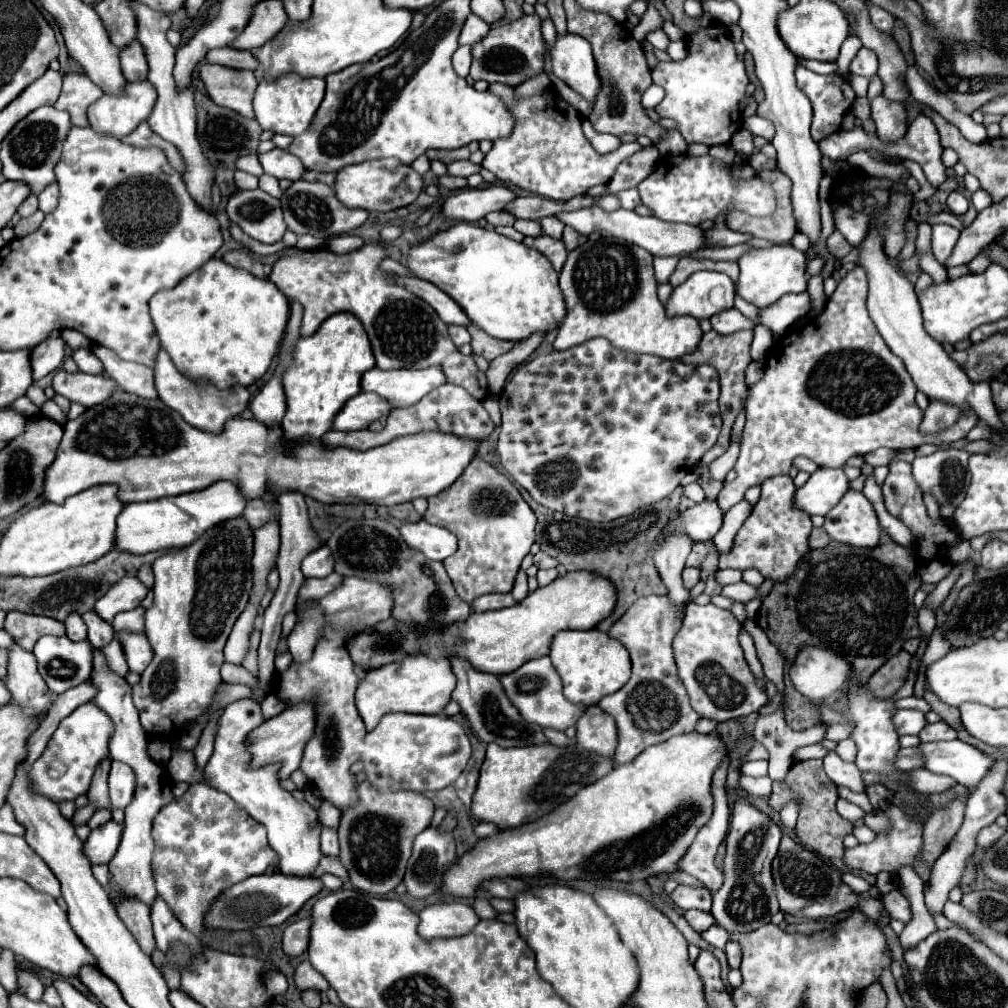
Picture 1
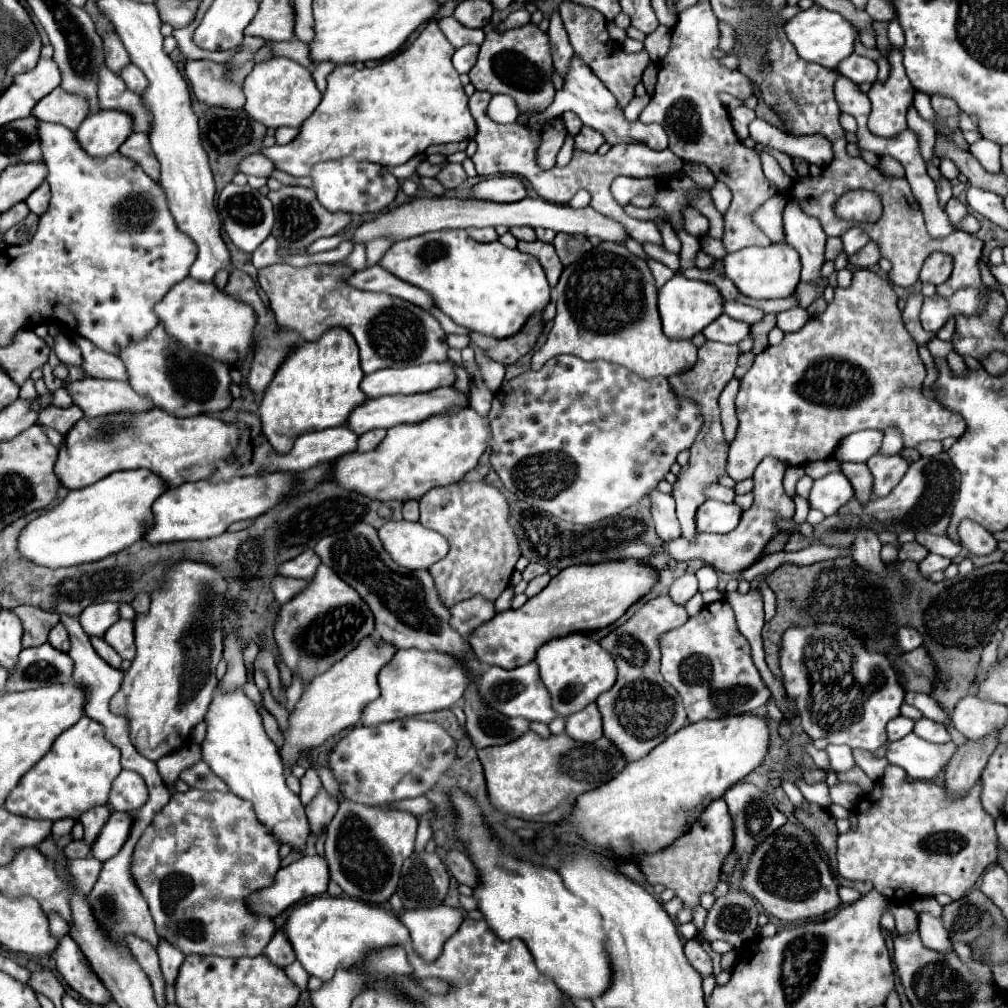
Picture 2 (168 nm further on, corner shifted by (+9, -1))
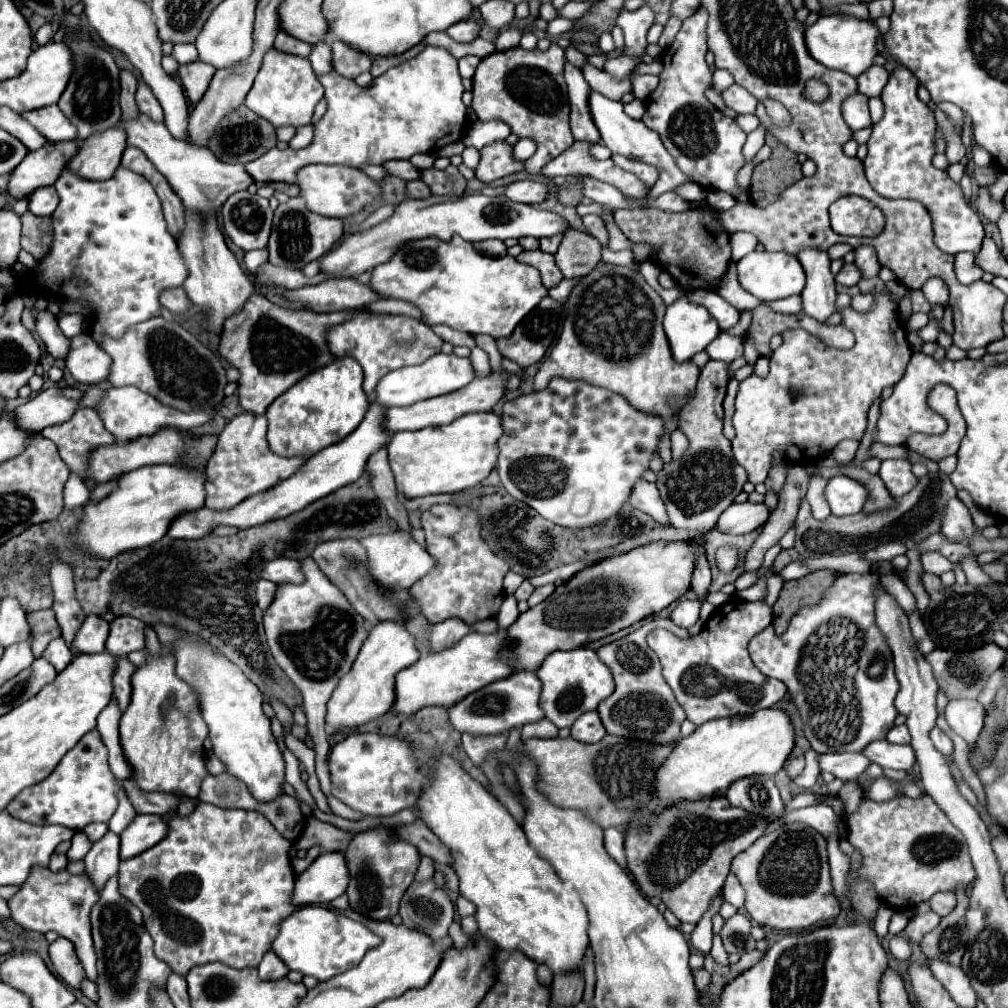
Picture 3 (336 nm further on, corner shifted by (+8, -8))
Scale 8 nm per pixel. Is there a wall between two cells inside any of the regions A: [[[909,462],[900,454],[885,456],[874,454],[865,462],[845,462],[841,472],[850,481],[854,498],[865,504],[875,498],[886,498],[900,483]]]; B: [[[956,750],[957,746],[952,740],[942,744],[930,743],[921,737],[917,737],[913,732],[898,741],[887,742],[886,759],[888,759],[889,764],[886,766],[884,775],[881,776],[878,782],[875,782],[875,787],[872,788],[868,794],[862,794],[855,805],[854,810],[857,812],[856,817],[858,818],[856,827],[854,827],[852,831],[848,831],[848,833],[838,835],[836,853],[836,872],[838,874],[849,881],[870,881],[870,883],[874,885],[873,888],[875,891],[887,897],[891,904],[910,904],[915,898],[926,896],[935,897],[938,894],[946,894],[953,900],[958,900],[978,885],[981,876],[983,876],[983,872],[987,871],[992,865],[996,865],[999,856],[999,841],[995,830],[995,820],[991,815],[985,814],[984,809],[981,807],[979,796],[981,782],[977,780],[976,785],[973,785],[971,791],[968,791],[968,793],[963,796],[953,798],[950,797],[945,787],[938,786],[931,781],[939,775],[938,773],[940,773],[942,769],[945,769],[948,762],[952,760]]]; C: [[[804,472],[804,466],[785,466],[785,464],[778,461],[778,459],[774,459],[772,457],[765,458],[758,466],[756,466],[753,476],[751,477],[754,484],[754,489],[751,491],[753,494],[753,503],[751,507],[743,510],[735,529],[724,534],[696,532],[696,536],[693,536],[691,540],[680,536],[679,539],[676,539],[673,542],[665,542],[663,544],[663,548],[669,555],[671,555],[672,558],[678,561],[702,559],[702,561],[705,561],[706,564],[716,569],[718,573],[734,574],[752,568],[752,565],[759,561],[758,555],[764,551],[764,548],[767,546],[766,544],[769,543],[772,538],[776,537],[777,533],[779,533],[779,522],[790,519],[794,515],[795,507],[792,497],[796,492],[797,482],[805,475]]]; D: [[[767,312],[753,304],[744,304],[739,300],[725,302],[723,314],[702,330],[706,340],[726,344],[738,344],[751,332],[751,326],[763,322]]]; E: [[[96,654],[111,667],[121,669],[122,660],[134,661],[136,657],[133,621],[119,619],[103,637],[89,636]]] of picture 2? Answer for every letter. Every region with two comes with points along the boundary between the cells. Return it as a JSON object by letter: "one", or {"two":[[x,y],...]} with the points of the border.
{"A":{"two":[[865,461],[872,476],[871,492],[873,496]]},"B":{"two":[[889,764],[898,765],[910,779],[930,781]]},"C":{"two":[[787,466],[783,474],[782,485],[785,492],[791,498]]},"D":{"two":[[723,314],[728,314],[733,318],[746,322],[750,326]]},"E":{"two":[[102,638],[113,648],[122,659]]}}

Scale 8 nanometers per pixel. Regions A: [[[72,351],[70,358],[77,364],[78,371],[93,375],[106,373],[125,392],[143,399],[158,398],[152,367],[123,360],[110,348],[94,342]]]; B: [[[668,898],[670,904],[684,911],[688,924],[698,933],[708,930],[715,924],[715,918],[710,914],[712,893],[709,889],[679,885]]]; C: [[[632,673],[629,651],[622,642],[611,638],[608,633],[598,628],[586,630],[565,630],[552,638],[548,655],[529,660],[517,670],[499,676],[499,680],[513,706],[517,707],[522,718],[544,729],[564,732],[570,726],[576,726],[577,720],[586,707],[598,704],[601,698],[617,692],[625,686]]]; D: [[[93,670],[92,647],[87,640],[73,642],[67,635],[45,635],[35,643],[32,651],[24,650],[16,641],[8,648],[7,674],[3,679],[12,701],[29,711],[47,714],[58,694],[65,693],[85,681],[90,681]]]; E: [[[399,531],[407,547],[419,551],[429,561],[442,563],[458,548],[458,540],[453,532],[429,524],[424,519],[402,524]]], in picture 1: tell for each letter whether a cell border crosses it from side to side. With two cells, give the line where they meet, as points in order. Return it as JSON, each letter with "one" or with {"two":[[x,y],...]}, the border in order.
{"A":{"two":[[89,345],[92,353],[102,364],[104,372]]},"B":{"two":[[684,911],[698,908],[709,913]]},"C":{"two":[[548,654],[560,679],[562,693],[573,703],[580,703],[586,706]]},"D":{"two":[[32,651],[37,671],[47,687],[55,695]]},"E":"one"}

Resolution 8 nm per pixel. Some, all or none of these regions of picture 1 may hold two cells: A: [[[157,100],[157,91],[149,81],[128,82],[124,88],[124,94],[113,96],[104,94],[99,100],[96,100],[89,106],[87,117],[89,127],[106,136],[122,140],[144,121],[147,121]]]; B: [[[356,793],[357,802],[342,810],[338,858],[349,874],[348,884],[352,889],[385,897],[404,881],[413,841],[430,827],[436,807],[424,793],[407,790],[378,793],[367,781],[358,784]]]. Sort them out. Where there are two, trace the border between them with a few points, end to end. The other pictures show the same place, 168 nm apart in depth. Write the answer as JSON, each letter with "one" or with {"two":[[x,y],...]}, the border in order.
{"A":"one","B":"one"}

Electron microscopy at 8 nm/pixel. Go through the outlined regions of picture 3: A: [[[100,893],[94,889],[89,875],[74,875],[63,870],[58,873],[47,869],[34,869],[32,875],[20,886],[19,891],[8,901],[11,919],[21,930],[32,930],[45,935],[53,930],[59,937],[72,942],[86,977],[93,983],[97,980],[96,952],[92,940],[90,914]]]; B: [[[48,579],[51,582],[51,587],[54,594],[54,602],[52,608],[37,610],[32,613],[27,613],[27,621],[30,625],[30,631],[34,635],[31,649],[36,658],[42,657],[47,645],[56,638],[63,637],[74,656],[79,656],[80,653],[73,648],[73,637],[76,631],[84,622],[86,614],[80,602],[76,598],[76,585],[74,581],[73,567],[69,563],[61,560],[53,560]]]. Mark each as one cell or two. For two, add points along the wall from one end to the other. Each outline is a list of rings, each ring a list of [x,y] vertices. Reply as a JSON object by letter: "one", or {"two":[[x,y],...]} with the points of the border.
{"A":"one","B":{"two":[[52,608],[56,622],[62,636]]}}

